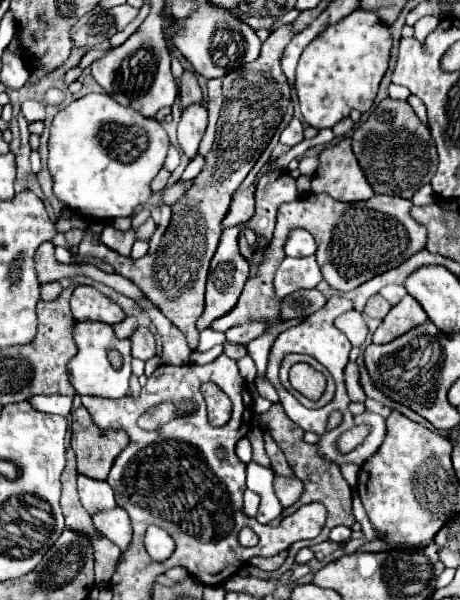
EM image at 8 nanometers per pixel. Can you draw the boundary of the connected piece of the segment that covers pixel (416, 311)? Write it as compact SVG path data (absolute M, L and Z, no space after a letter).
M406 295L400 303L392 305L390 313L386 315L386 321L382 321L382 325L376 329L372 341L374 343L390 343L396 337L400 337L402 333L424 323L426 319L428 319L428 315L424 313L422 305L414 297Z

